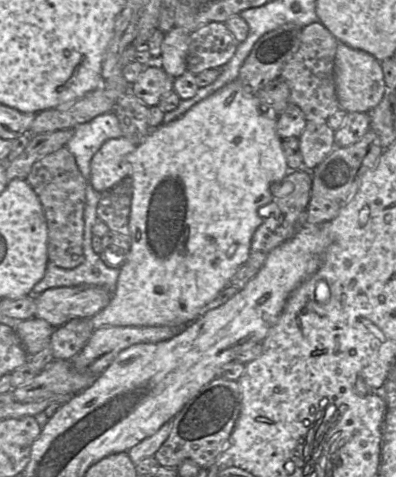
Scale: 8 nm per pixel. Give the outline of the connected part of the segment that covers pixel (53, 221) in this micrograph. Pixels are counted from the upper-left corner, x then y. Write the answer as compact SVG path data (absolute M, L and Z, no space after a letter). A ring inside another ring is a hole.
M66 146L36 161L26 178L37 194L48 226L49 262L63 269L73 269L84 261L83 233L86 203L86 180L74 155Z

